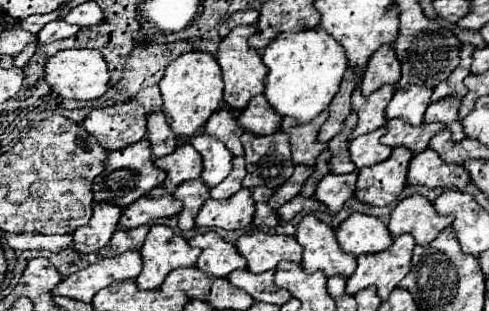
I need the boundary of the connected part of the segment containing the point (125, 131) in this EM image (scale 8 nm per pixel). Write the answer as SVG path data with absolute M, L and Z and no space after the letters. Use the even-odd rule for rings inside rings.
M136 101L116 103L106 109L92 109L84 127L108 151L124 149L146 135L146 111Z

